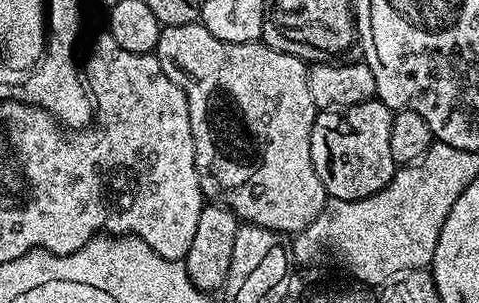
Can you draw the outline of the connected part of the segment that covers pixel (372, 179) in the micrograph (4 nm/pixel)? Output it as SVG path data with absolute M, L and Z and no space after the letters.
M376 99L352 105L346 109L327 109L318 112L311 127L311 163L315 163L315 175L323 183L326 194L335 201L358 201L375 195L387 183L399 166L391 159L391 123L394 110Z

